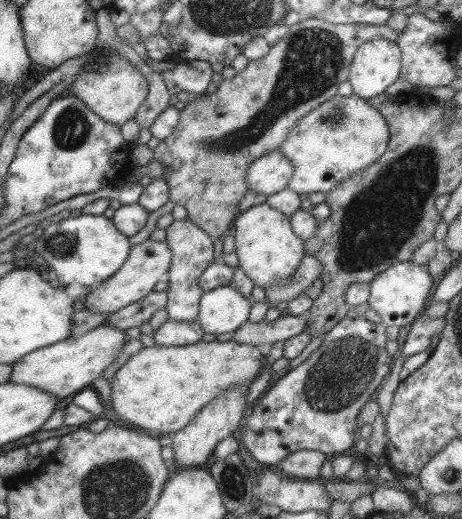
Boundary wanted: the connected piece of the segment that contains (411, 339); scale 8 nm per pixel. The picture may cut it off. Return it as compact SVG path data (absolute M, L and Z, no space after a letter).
M420 317L411 324L410 332L402 346L402 355L409 357L424 352L430 346L432 335L439 336L440 331L444 328L445 317L438 319L428 319Z

